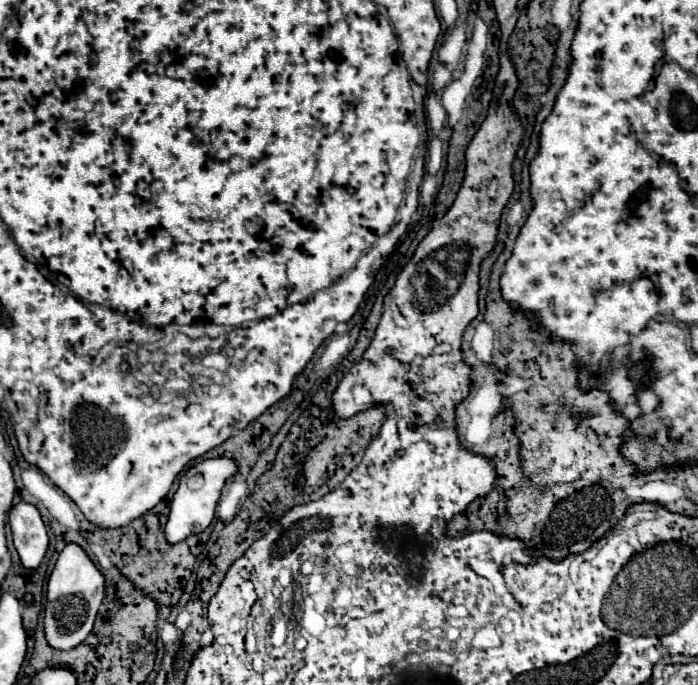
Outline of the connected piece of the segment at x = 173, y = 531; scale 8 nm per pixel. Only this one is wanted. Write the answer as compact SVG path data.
M225 457L205 459L197 465L193 465L189 471L185 471L185 475L179 481L179 489L173 495L173 501L171 501L171 507L169 507L169 519L167 519L167 525L165 525L165 541L169 545L177 545L183 539L187 539L189 535L201 533L211 525L221 489L225 485L225 481L229 477L233 477L235 473L237 473L235 461L225 459Z

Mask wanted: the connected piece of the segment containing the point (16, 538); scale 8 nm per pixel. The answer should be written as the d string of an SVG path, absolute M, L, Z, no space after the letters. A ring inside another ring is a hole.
M25 501L13 505L9 513L9 525L11 525L13 543L21 557L21 563L27 569L35 569L41 563L49 545L47 529L43 525L43 519L37 507Z

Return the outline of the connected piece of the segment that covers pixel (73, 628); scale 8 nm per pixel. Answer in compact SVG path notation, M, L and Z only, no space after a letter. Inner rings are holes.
M69 543L59 553L59 559L47 581L47 603L45 603L43 625L49 647L67 651L81 645L93 629L103 595L105 595L105 579L101 571L95 567L95 563L87 557L87 553L79 545Z

